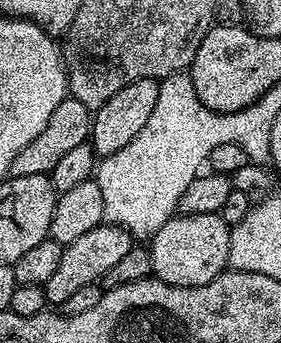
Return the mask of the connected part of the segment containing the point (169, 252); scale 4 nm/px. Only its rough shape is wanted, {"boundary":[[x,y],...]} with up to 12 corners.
{"boundary":[[180,215],[149,240],[154,278],[196,287],[228,270],[231,228]]}

